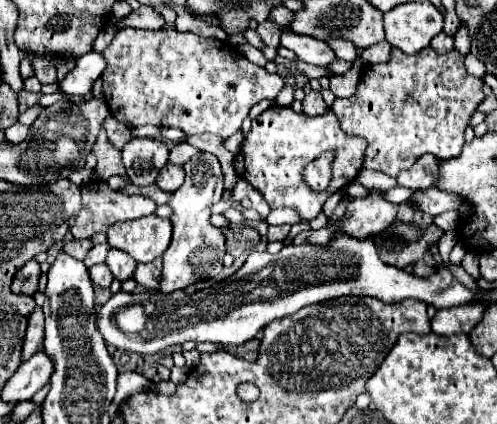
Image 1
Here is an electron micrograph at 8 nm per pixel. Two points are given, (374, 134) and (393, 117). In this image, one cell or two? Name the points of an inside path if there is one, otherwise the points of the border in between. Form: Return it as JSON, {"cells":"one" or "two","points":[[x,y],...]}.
{"cells":"one","points":[[385,124]]}

